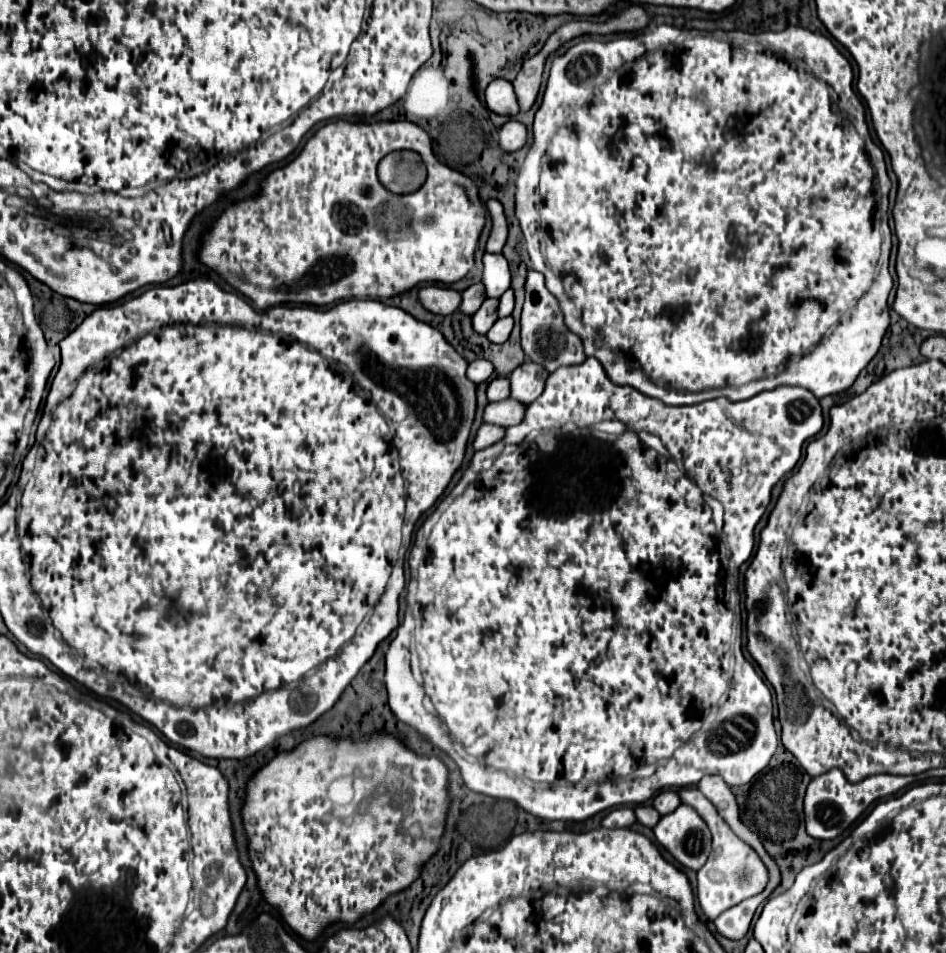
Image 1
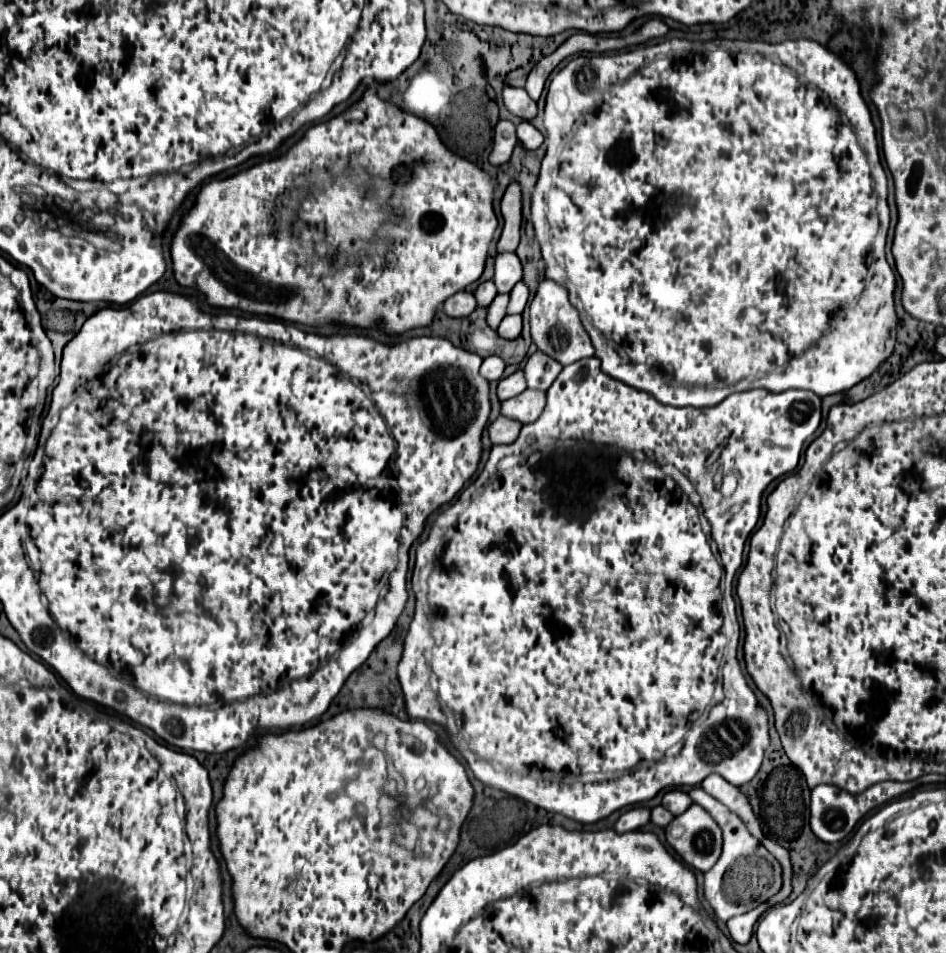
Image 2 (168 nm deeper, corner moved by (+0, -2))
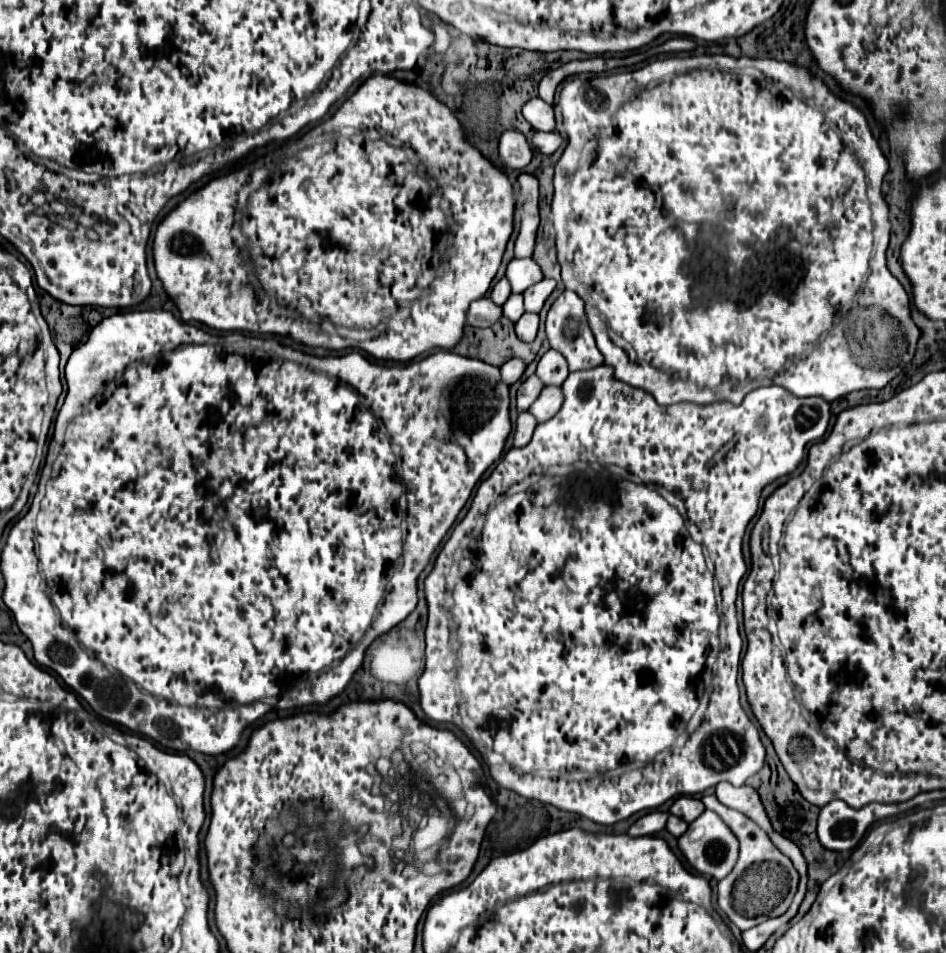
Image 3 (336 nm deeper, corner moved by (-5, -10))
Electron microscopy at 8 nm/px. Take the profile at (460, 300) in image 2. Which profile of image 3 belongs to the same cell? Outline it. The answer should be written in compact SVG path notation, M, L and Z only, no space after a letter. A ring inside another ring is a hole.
M488 297L474 301L468 309L468 323L474 327L492 327L500 317L502 317L502 307Z

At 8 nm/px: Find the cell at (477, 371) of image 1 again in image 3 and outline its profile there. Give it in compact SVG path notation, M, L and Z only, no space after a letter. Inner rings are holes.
M514 357L514 359L506 361L506 363L500 367L500 371L502 371L502 379L504 379L508 385L512 385L512 383L516 383L516 381L524 375L526 363L522 363L522 359Z

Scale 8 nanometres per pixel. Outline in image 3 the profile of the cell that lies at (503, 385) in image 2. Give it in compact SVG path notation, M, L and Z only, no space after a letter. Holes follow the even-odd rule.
M538 375L528 377L522 383L522 387L518 389L518 397L516 397L518 411L526 411L538 399L538 395L540 395L542 389L544 389L544 383L542 383L542 379L538 379Z

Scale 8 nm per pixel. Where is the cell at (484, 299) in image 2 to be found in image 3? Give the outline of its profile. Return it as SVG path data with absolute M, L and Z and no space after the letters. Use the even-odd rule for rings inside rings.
M502 277L496 285L494 285L494 289L492 289L492 293L490 293L490 299L496 303L496 305L504 305L506 303L506 299L510 297L510 283L508 283L508 279L506 277Z

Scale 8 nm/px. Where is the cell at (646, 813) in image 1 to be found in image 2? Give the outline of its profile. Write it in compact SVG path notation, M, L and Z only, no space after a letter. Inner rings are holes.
M659 805L659 807L651 809L651 823L659 825L659 827L667 827L671 819L673 819L673 815L671 815L665 807L661 807L661 805Z

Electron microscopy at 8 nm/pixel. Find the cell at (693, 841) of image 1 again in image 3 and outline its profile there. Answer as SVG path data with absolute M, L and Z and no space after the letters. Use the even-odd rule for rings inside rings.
M704 811L696 821L689 824L688 829L680 839L678 845L682 853L686 855L688 863L702 875L714 877L714 879L724 879L736 865L738 861L738 839L734 833L728 829L728 825L712 811Z

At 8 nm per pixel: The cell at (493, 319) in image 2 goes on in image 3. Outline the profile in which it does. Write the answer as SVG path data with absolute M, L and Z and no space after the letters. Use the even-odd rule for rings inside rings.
M518 293L518 295L510 295L508 297L508 301L502 305L502 309L504 309L504 317L508 317L510 321L518 321L522 315L524 315L524 299L522 299L522 293Z

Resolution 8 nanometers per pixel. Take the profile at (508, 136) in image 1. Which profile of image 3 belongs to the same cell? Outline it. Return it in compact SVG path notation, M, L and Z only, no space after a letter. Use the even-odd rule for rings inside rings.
M536 133L532 137L532 145L540 151L540 153L554 153L560 145L562 145L562 137L558 133Z

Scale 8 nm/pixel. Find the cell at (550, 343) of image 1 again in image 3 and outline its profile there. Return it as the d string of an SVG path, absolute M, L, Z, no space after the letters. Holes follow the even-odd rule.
M564 291L550 307L548 317L546 317L546 335L548 335L552 349L560 351L566 357L570 371L592 369L592 367L598 367L604 363L604 357L596 347L594 335L590 331L590 325L588 325L586 313L584 313L584 301L574 291Z

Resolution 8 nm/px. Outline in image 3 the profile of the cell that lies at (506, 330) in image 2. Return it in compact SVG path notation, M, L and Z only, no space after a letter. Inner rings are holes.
M524 313L518 323L516 323L516 335L522 341L534 341L536 333L538 333L538 325L540 325L540 317L538 313Z

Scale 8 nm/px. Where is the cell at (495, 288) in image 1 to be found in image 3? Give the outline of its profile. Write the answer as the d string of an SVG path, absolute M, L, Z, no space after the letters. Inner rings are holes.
M512 259L506 269L506 277L512 285L512 293L524 293L530 285L538 283L544 275L540 271L540 265L532 259Z

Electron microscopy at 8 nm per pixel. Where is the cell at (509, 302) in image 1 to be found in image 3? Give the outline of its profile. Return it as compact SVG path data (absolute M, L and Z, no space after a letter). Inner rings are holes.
M542 279L538 283L534 283L528 291L524 291L524 307L530 313L540 313L540 309L544 307L544 301L550 297L550 293L556 289L556 281L554 279Z

